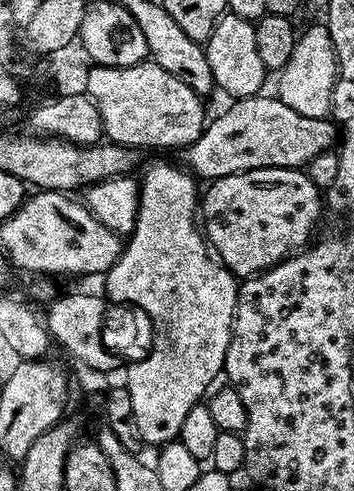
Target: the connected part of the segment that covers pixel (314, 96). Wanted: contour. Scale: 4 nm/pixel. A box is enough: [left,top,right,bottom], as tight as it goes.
[278,22,338,118]

